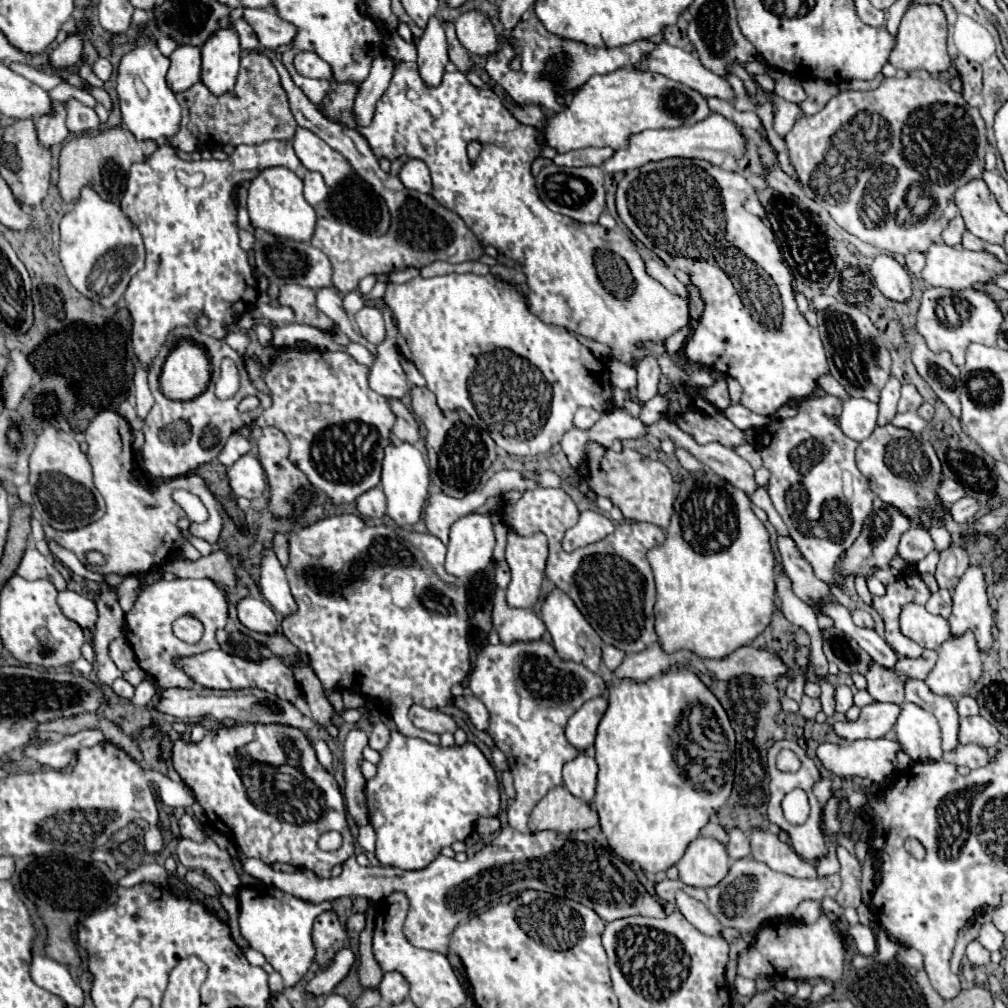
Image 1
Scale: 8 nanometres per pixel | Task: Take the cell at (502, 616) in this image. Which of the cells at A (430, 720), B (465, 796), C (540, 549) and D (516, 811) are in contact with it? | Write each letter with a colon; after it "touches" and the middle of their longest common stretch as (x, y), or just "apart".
A: apart
B: apart
C: touches (514, 607)
D: touches (522, 641)

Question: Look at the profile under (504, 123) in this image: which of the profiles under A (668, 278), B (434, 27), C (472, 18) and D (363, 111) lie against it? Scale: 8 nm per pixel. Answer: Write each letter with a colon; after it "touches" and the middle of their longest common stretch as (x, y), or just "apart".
A: touches (661, 282)
B: touches (423, 80)
C: apart
D: touches (375, 104)

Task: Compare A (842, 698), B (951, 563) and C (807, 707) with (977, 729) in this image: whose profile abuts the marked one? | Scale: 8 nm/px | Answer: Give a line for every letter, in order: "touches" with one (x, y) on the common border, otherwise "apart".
A: apart
B: apart
C: apart

